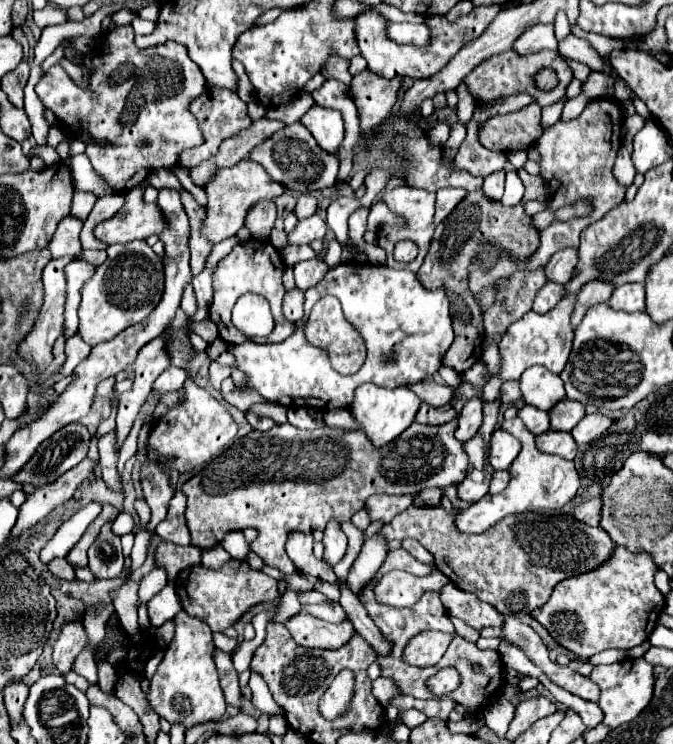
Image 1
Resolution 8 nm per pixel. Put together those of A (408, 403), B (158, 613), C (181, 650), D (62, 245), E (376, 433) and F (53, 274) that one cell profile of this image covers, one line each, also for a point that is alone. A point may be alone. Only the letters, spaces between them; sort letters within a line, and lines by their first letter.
A E
B
C
D
F

